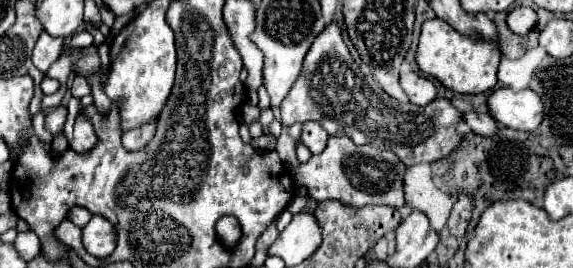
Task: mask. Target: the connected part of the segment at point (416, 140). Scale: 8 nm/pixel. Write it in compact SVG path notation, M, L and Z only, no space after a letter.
M333 20L311 44L299 78L281 102L281 122L293 126L295 122L317 122L329 136L347 136L355 144L371 144L379 150L395 152L405 166L427 164L449 156L463 142L457 130L461 112L449 100L433 100L425 108L415 104L399 104L395 98L371 78L359 72L351 58L341 28Z

